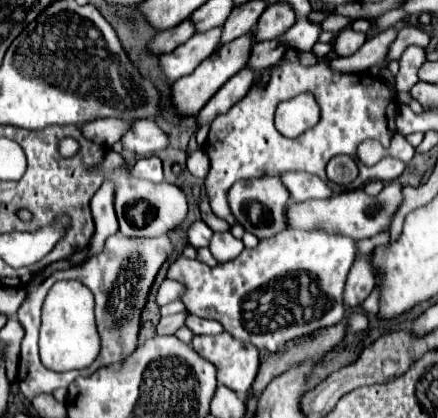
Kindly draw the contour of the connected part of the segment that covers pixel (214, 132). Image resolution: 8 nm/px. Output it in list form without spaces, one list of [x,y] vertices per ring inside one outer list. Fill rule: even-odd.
[[[287,49],[283,59],[273,65],[269,81],[261,91],[261,79],[251,85],[251,91],[229,109],[229,113],[219,115],[211,127],[207,141],[203,145],[209,157],[211,169],[205,177],[205,191],[211,201],[211,209],[217,217],[227,219],[233,225],[233,215],[227,205],[227,189],[239,179],[251,179],[261,175],[279,175],[285,171],[307,171],[319,175],[327,181],[333,193],[341,193],[343,187],[335,185],[325,175],[325,165],[331,157],[345,153],[355,159],[357,145],[365,139],[379,139],[381,145],[389,147],[395,135],[395,93],[375,75],[367,73],[339,73],[331,71],[327,61],[317,61],[315,65],[303,65],[295,49]],[[311,91],[319,99],[321,119],[313,129],[303,135],[289,139],[275,129],[275,107],[283,99],[291,99],[299,93]]]

